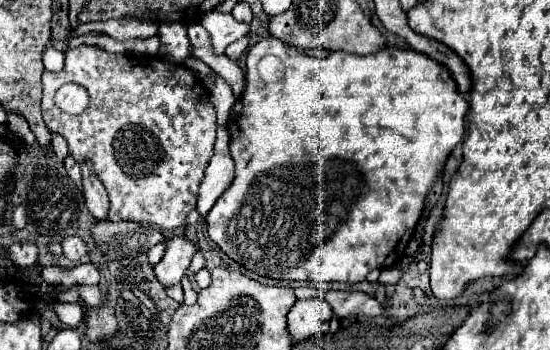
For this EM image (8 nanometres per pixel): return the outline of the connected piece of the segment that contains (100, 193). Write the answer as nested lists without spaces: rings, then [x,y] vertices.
[[[89,162],[81,164],[85,204],[87,204],[87,210],[91,212],[91,216],[95,216],[97,220],[107,220],[107,212],[109,212],[109,196],[107,196],[105,188],[101,186],[99,178],[91,172],[91,168],[93,168],[93,164],[89,164]]]

